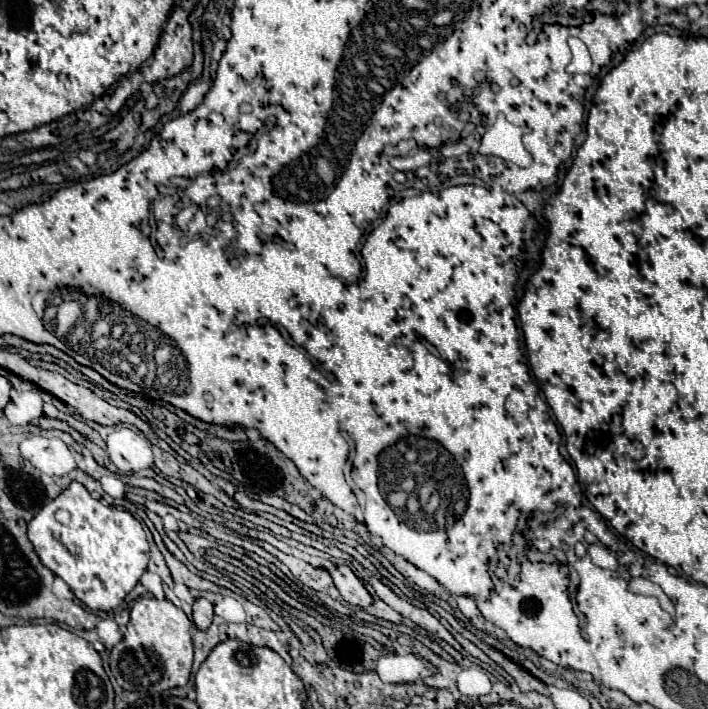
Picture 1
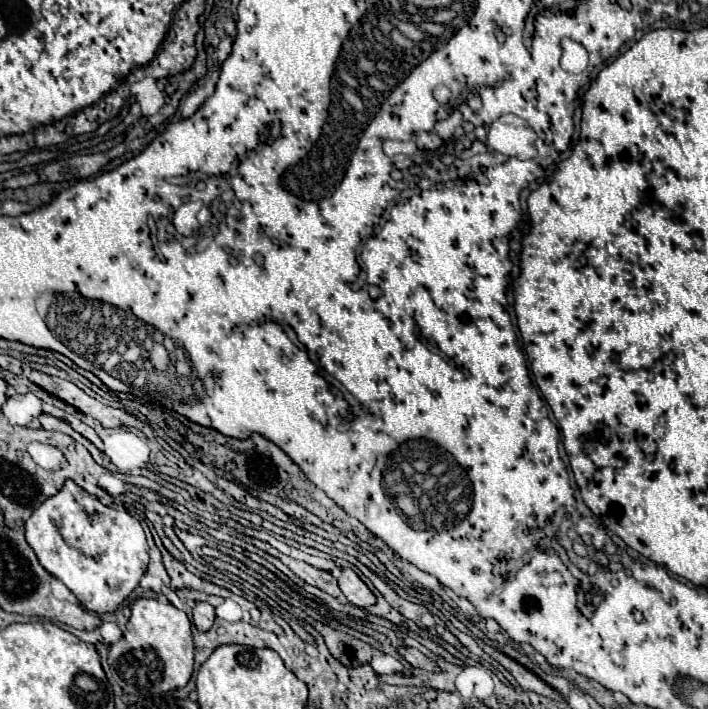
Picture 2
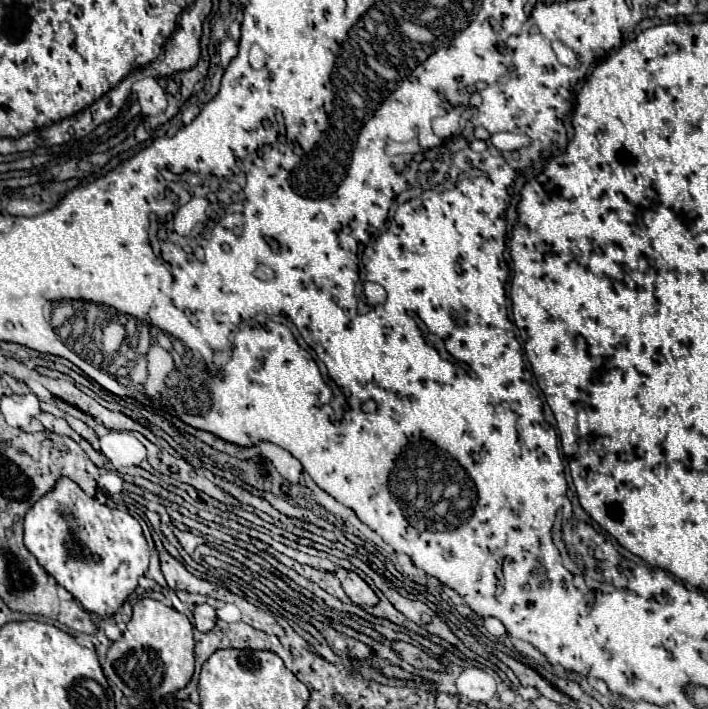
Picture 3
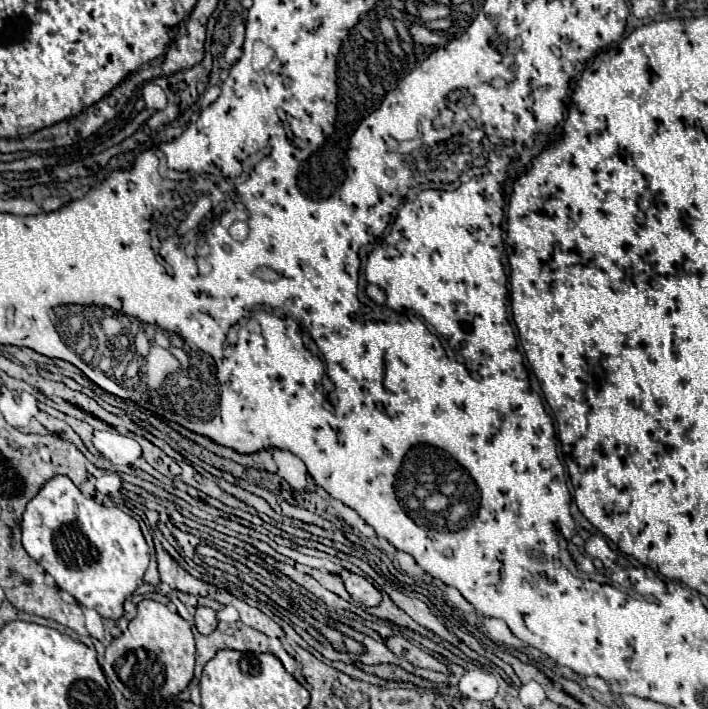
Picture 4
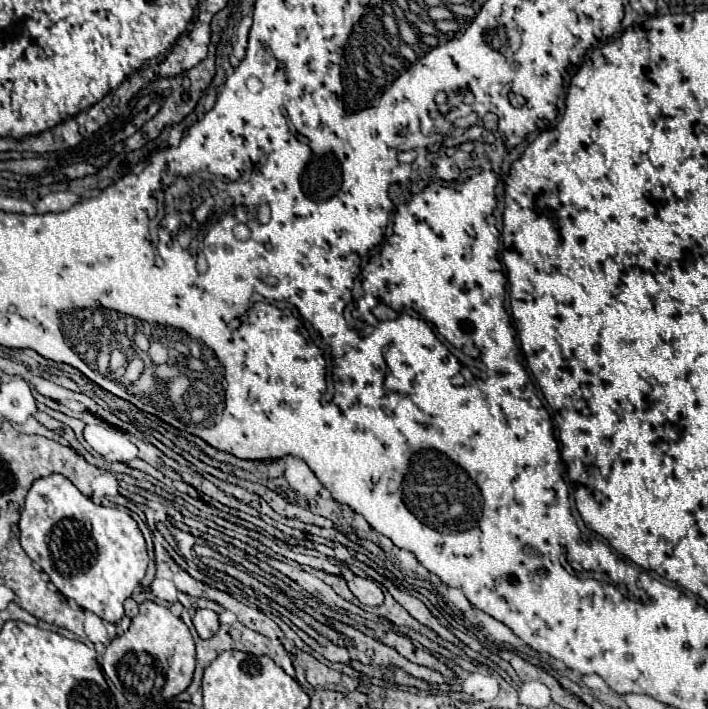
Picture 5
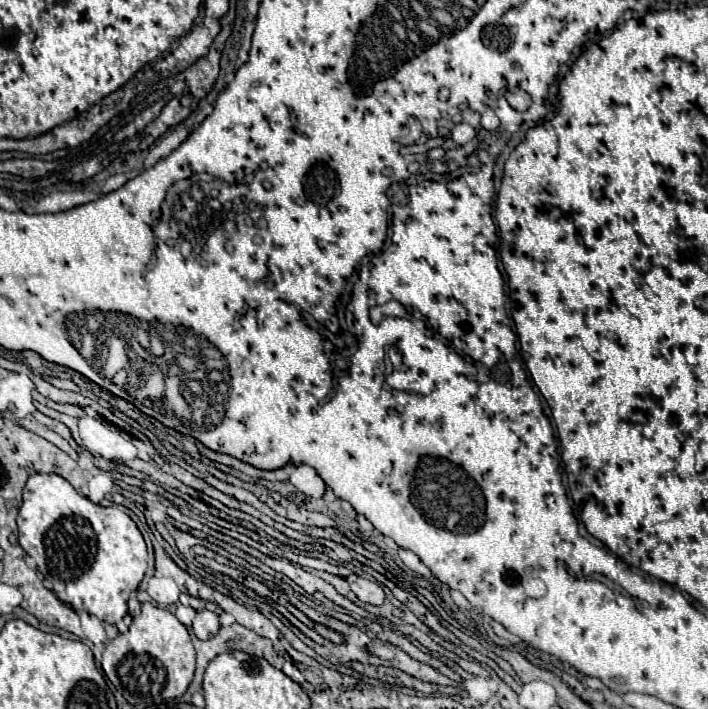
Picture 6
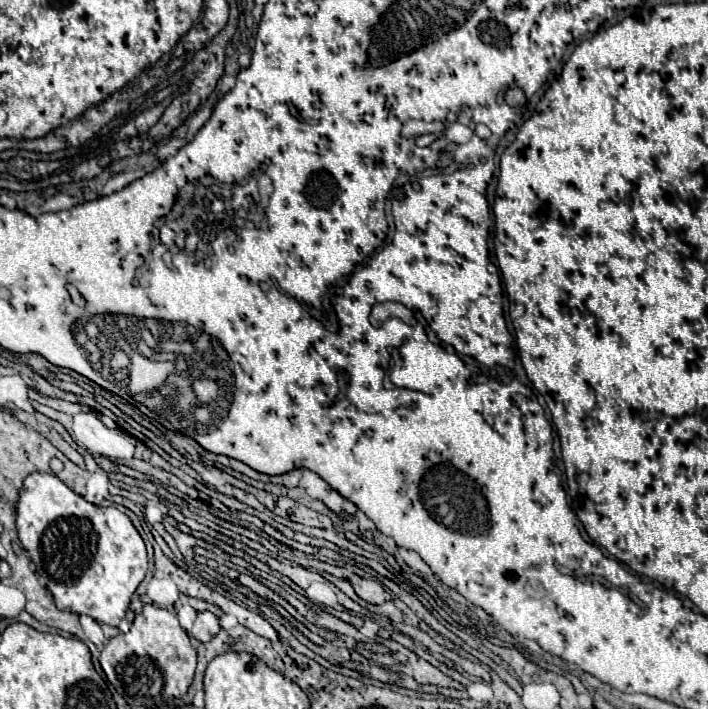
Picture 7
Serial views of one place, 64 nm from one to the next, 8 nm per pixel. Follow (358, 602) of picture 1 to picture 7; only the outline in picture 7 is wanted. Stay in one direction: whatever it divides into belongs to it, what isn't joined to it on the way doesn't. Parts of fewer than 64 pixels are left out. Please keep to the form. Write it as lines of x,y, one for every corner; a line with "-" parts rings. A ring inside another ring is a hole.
352,574
348,578
348,582
352,584
354,592
366,600
368,604
384,604
386,600
386,592
384,592
384,586
376,580
376,578
360,578
356,574

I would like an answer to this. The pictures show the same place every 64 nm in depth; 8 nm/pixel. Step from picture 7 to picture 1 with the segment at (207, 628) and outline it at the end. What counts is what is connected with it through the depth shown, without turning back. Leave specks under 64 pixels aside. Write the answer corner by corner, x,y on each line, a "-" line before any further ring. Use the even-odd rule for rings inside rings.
196,598
194,606
192,606
192,620
196,624
196,628
206,630
212,624
214,618
214,608
206,598

